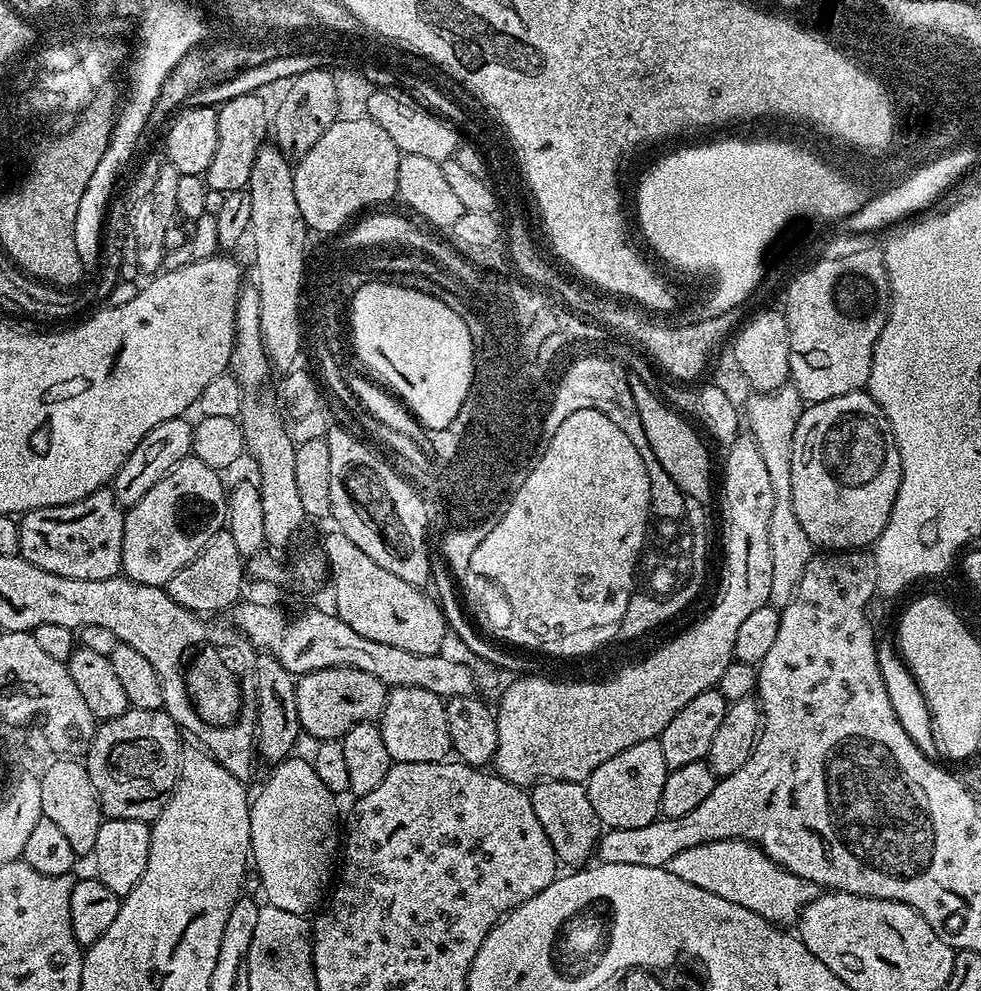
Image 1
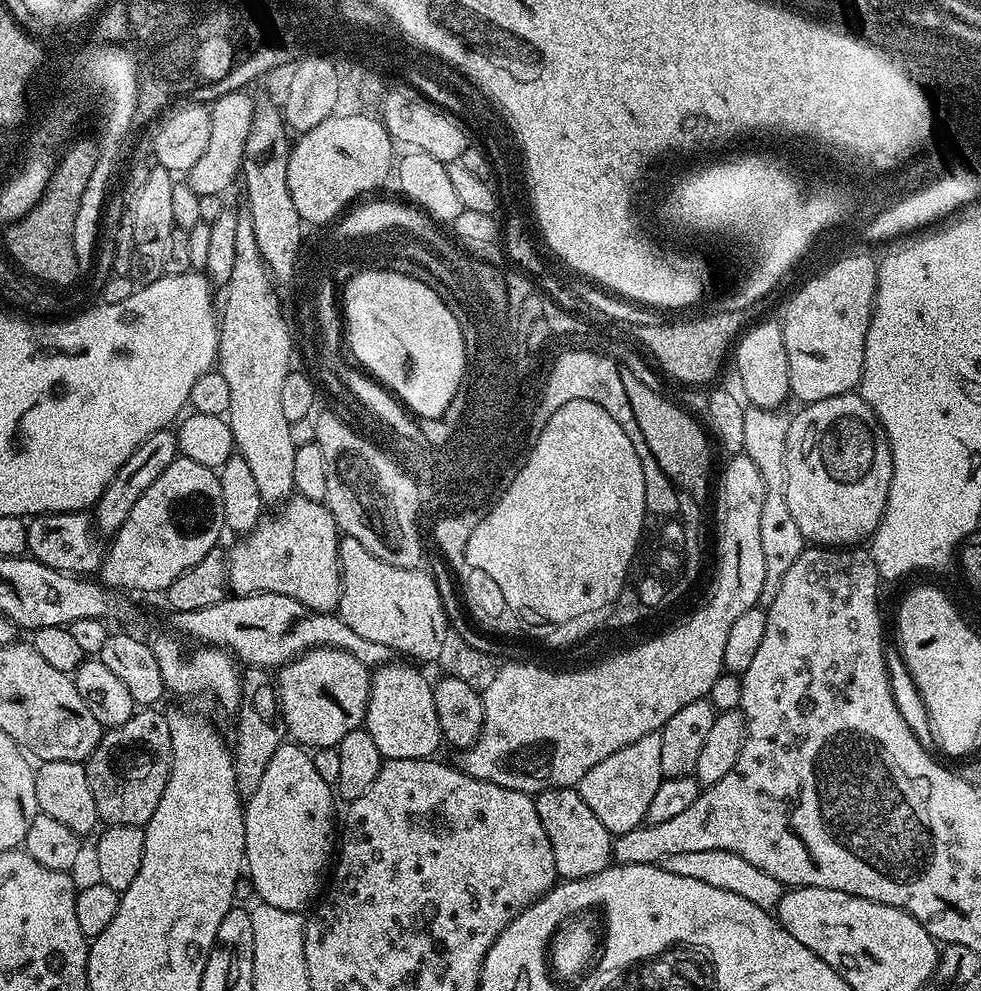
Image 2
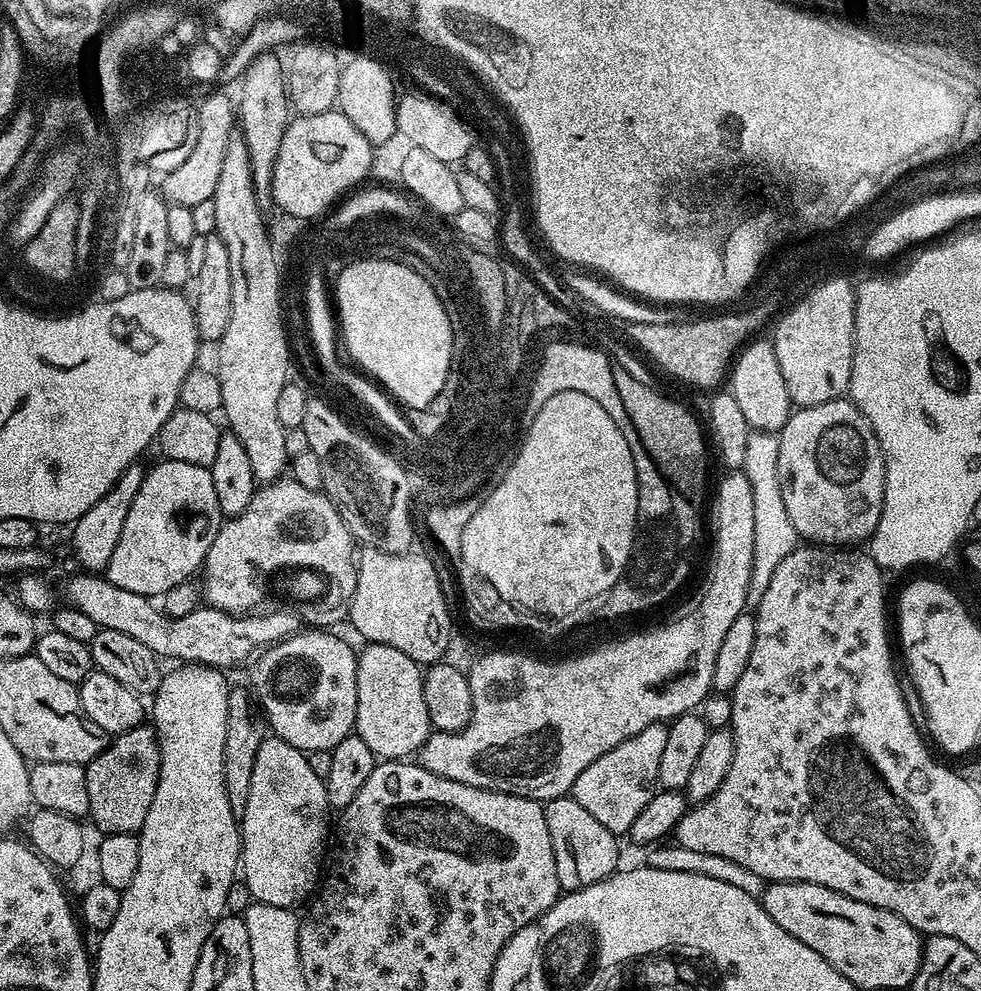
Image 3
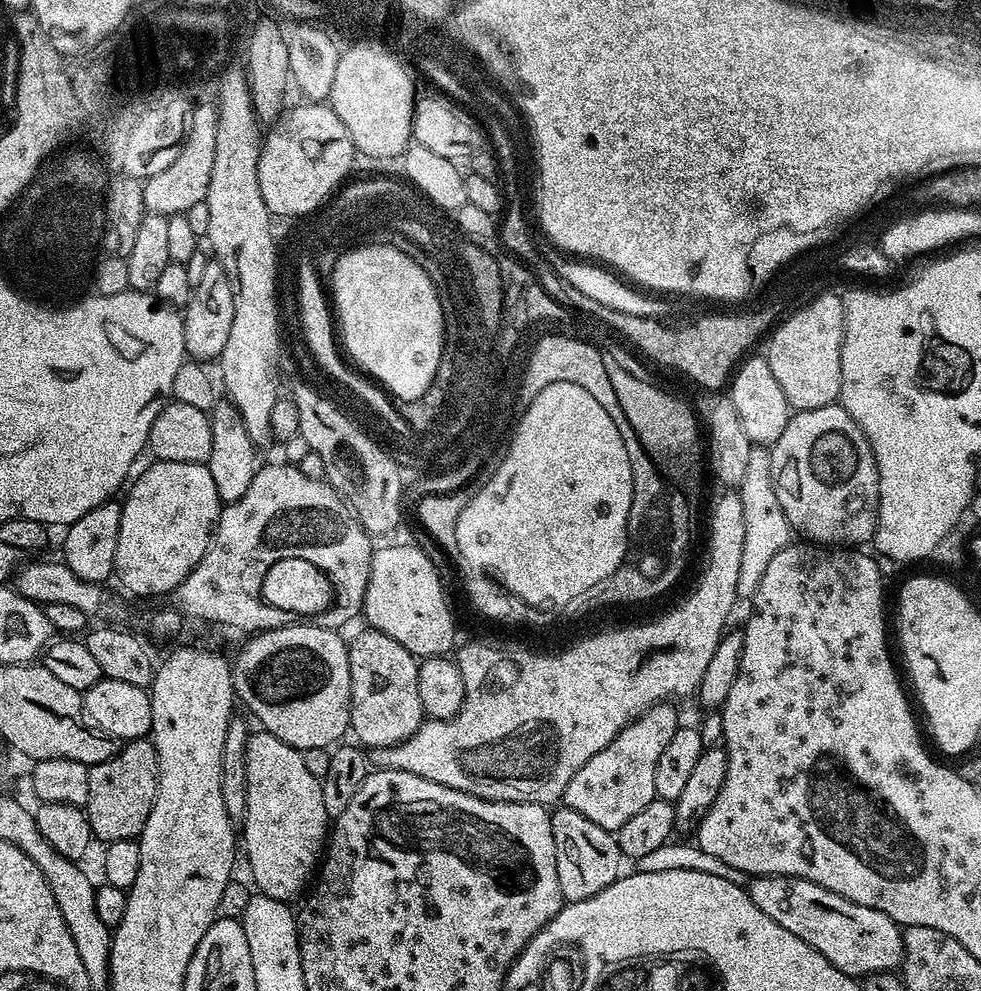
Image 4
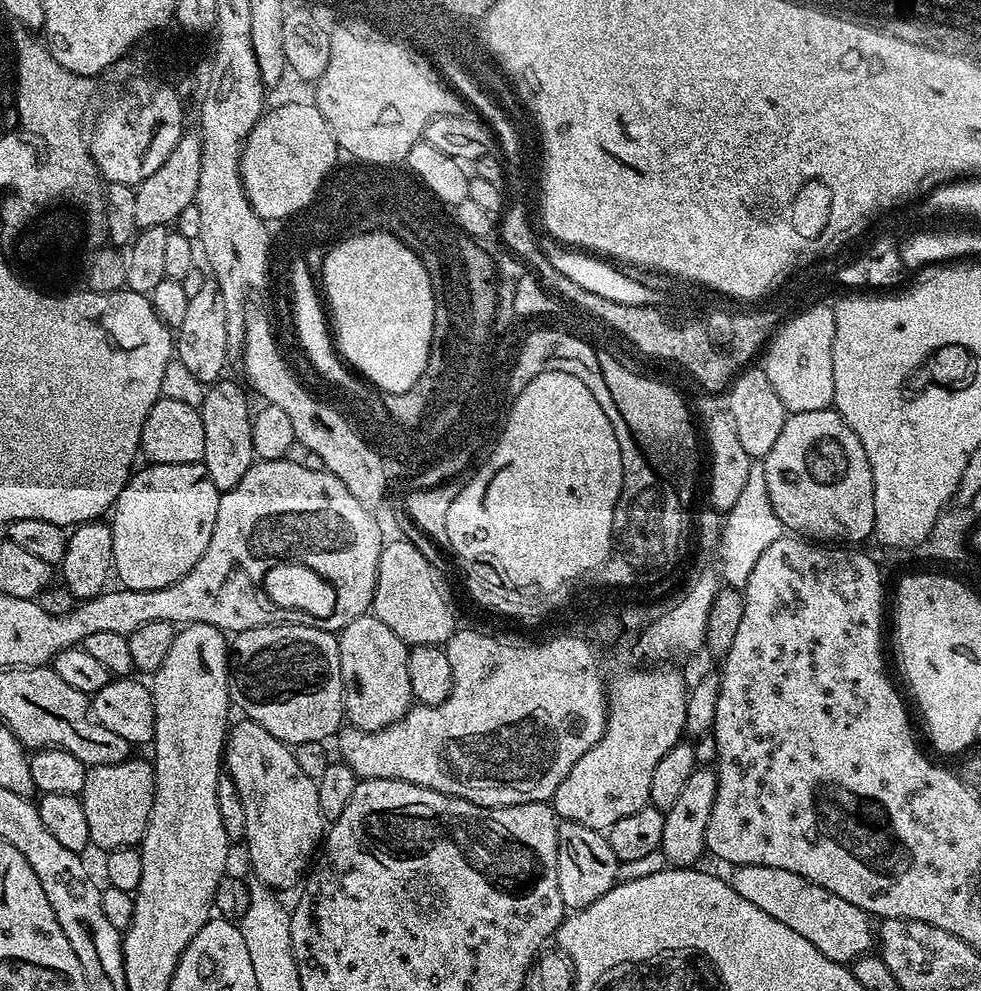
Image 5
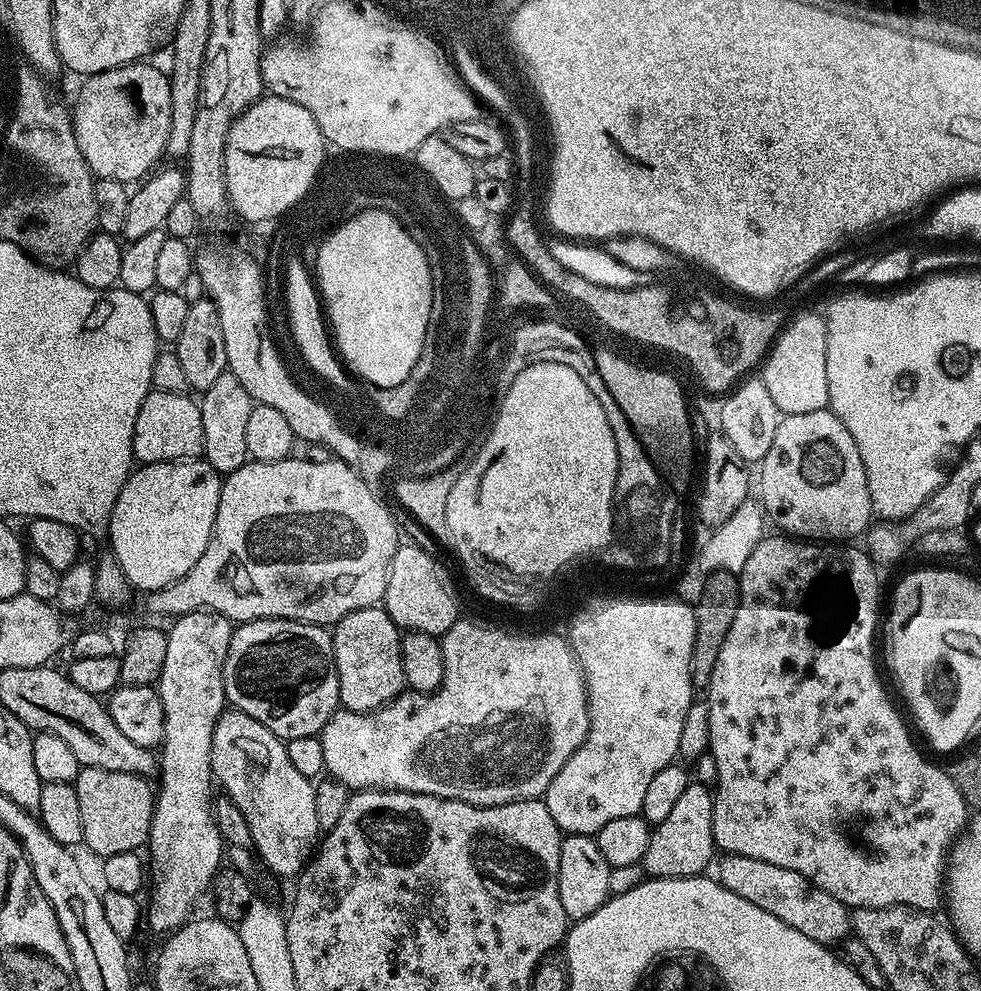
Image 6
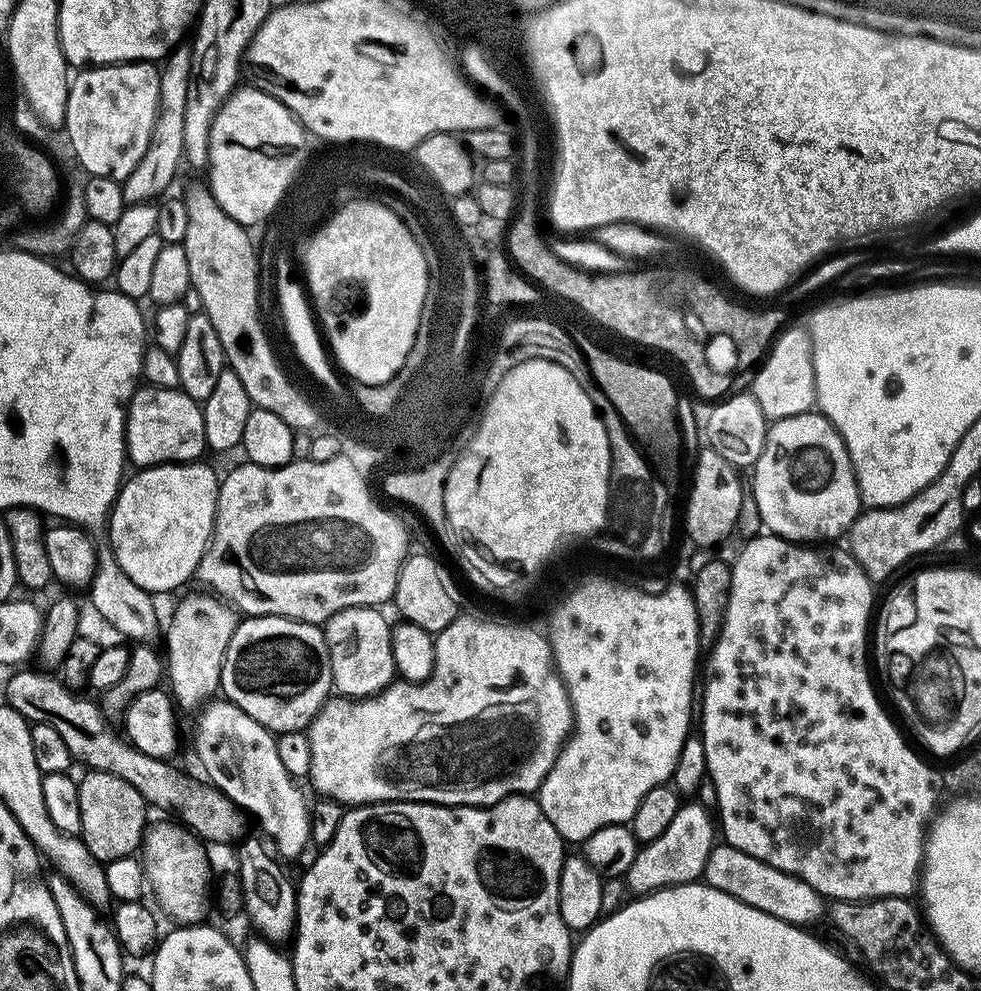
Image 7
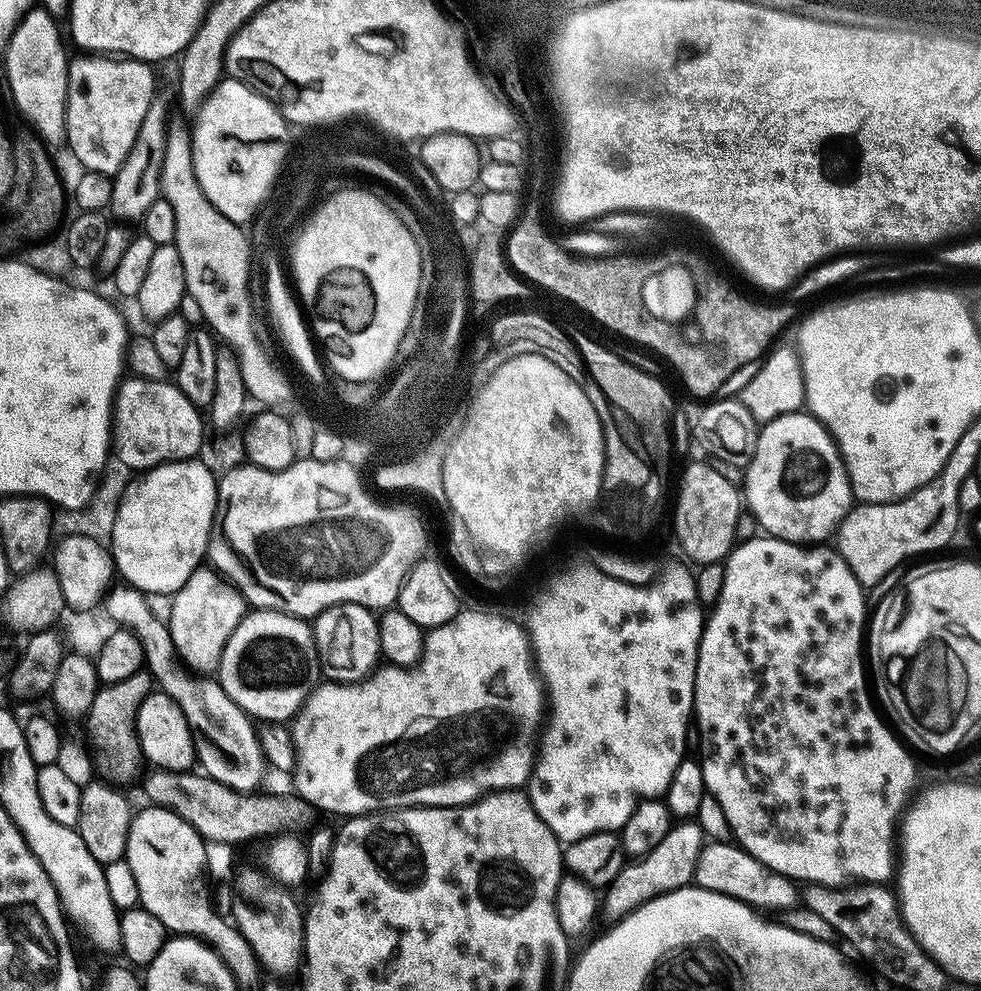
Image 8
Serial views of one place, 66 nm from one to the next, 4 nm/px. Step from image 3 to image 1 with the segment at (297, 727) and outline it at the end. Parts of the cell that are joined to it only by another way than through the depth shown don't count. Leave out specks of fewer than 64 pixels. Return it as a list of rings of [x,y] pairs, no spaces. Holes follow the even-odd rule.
[[[322,668],[313,672],[305,672],[296,680],[296,706],[300,727],[305,733],[313,736],[313,741],[340,740],[356,724],[372,722],[380,715],[388,697],[389,689],[374,674],[366,674],[366,670],[353,668]]]

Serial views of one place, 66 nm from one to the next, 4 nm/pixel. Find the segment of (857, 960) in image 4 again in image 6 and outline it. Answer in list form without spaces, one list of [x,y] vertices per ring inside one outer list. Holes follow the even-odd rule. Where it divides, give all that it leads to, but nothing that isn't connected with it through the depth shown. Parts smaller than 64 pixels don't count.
[[[724,854],[715,865],[715,879],[738,898],[754,902],[762,910],[774,914],[782,922],[806,934],[818,946],[839,945],[850,932],[850,909],[838,898],[826,894],[816,884],[811,884],[802,874],[762,862],[762,858],[746,858],[742,854]],[[721,859],[721,860],[720,860]],[[720,860],[720,865],[719,864]]]

